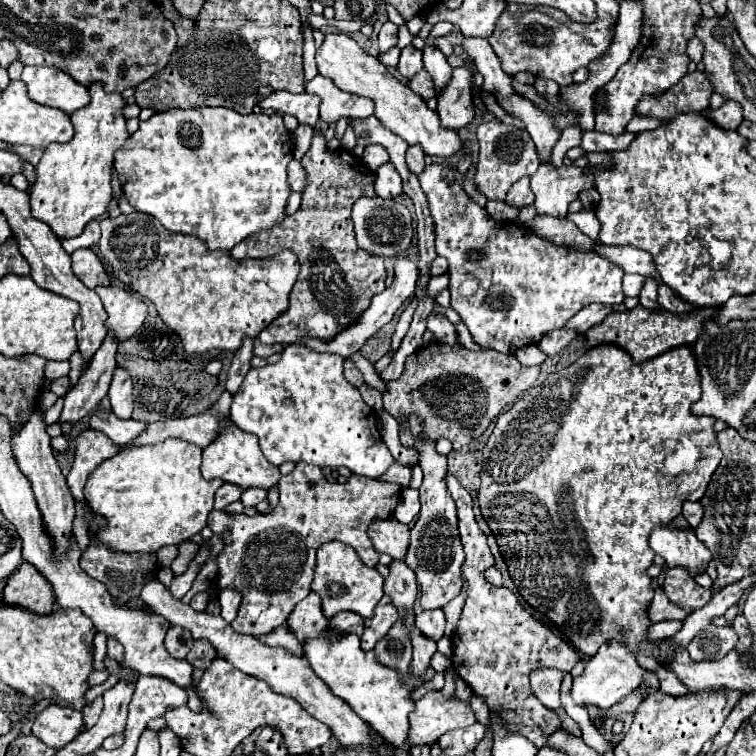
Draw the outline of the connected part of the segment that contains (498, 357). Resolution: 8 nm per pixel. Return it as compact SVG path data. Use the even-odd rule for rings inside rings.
M433 340L405 360L405 370L397 380L385 382L383 408L399 422L399 438L405 448L413 448L419 440L437 442L439 438L447 438L453 450L461 450L481 436L519 394L529 390L537 376L539 366L525 368L511 354L495 350L471 352L461 344L451 346ZM411 414L423 422L423 432L419 436L409 428Z

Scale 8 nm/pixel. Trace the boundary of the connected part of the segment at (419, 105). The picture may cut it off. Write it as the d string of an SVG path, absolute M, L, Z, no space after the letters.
M343 32L325 34L321 48L317 48L315 52L315 62L319 74L331 78L341 90L371 98L375 102L375 116L379 118L379 122L393 134L409 142L409 146L419 144L427 156L441 156L441 158L449 158L461 148L457 132L441 130L437 112L433 112L423 98L417 98L417 94L413 94L413 90L409 90L407 84L399 82L375 56L361 50L359 44L349 34Z

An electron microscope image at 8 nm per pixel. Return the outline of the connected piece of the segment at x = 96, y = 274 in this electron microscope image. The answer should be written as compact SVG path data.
M81 248L71 254L73 258L73 274L87 286L87 288L97 288L97 286L107 286L109 276L101 264L101 260L95 256L93 250Z

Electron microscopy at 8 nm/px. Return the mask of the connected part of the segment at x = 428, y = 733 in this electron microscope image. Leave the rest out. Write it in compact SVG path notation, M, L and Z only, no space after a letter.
M439 690L427 692L421 700L415 702L415 710L409 714L409 734L407 744L435 744L437 738L449 730L471 726L475 714L469 704L457 698L445 698Z

